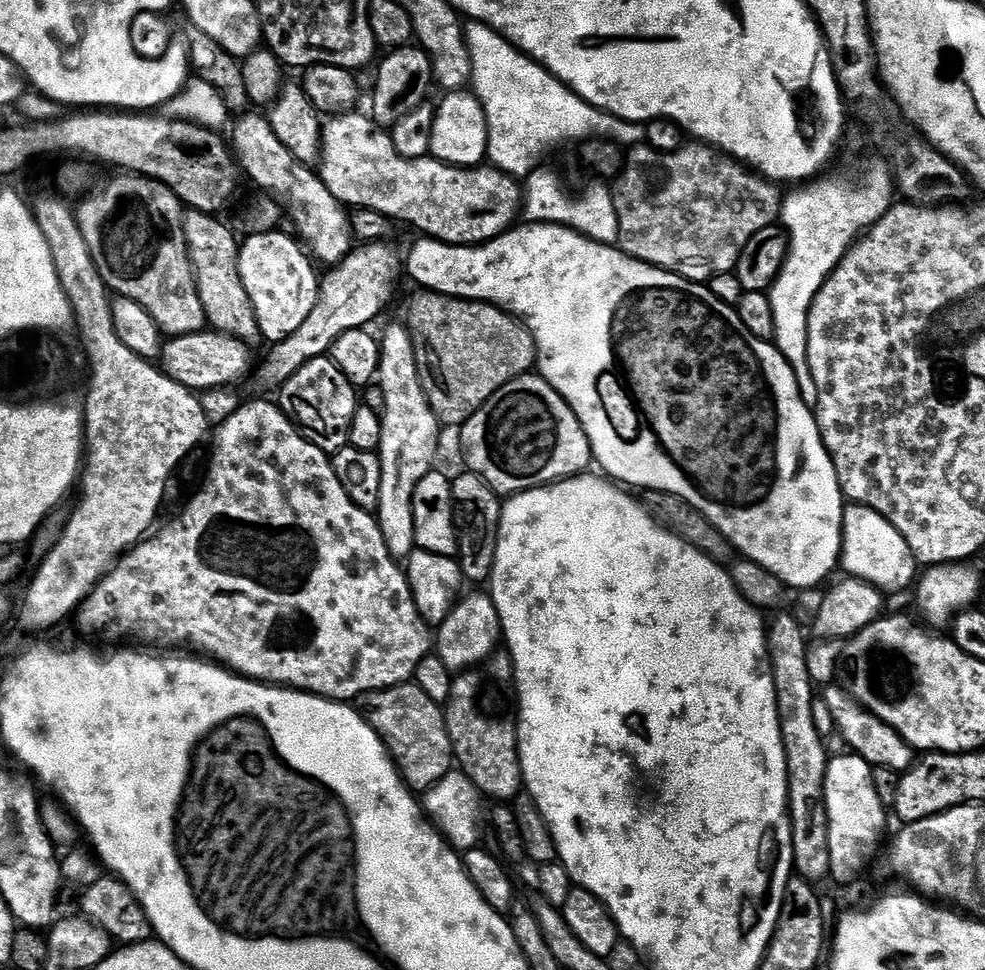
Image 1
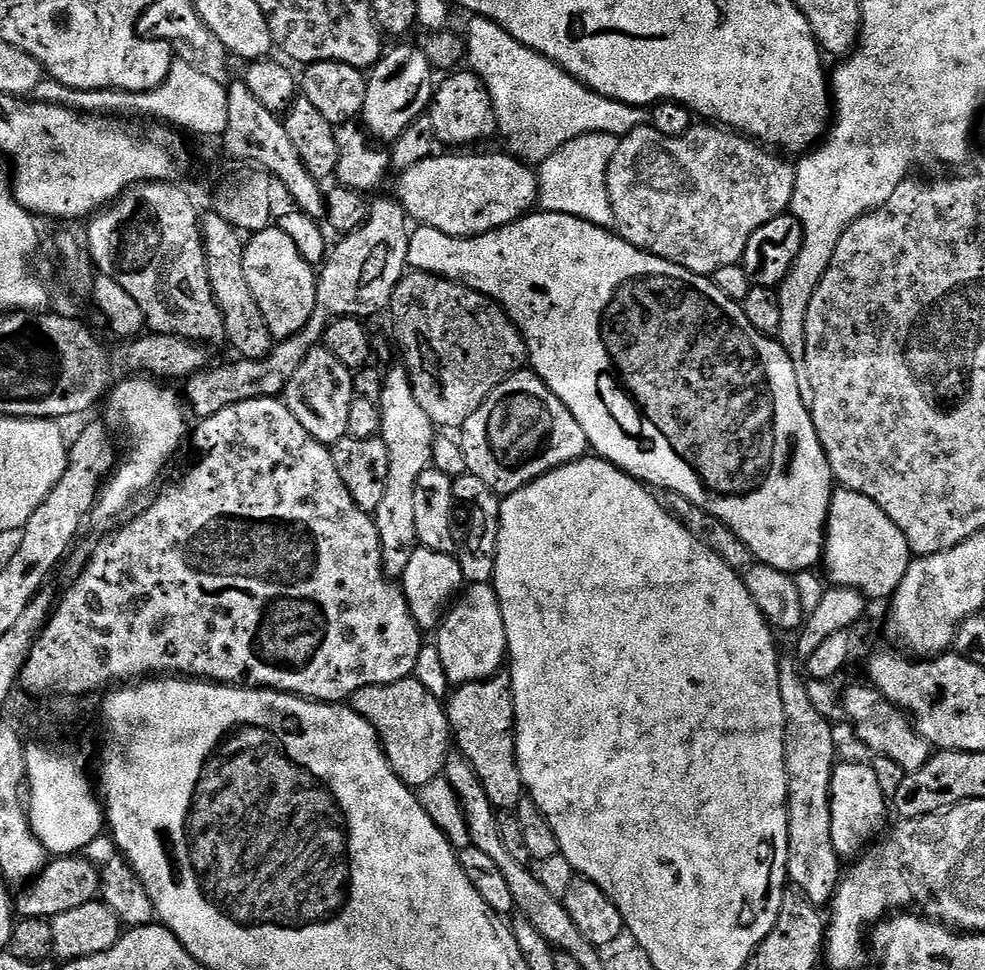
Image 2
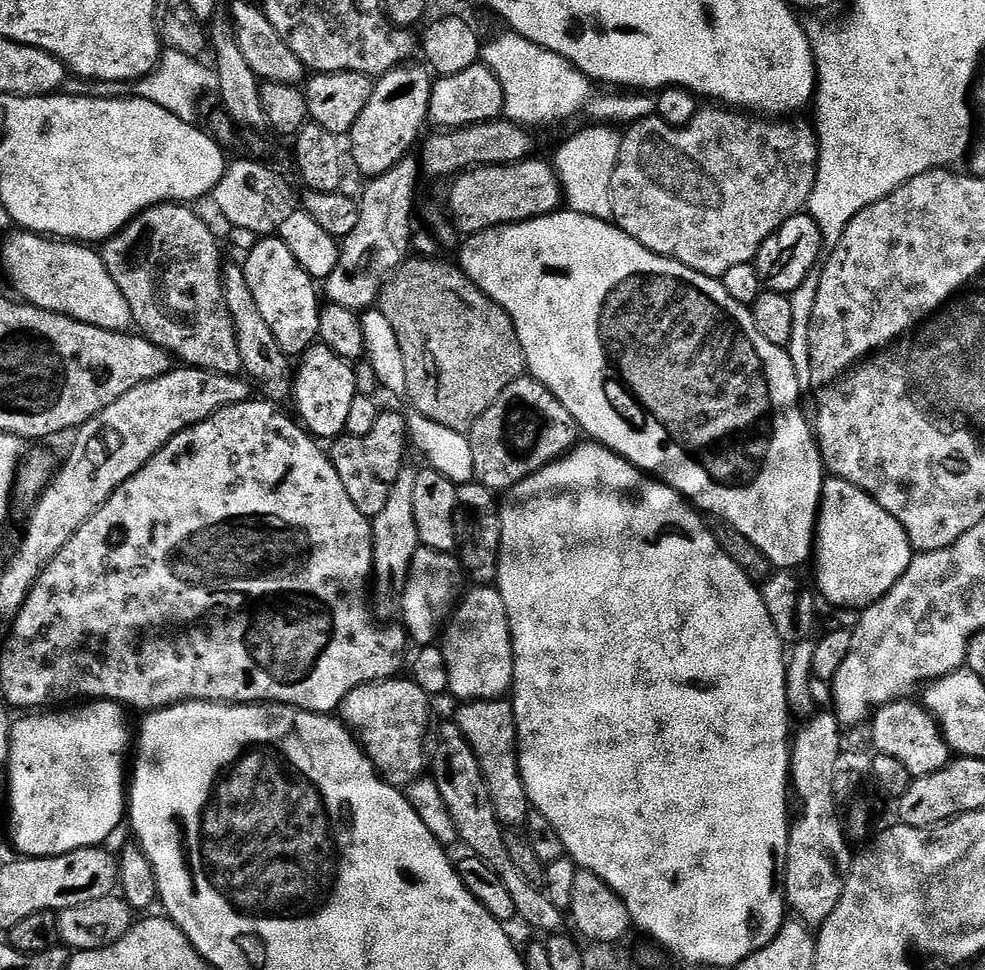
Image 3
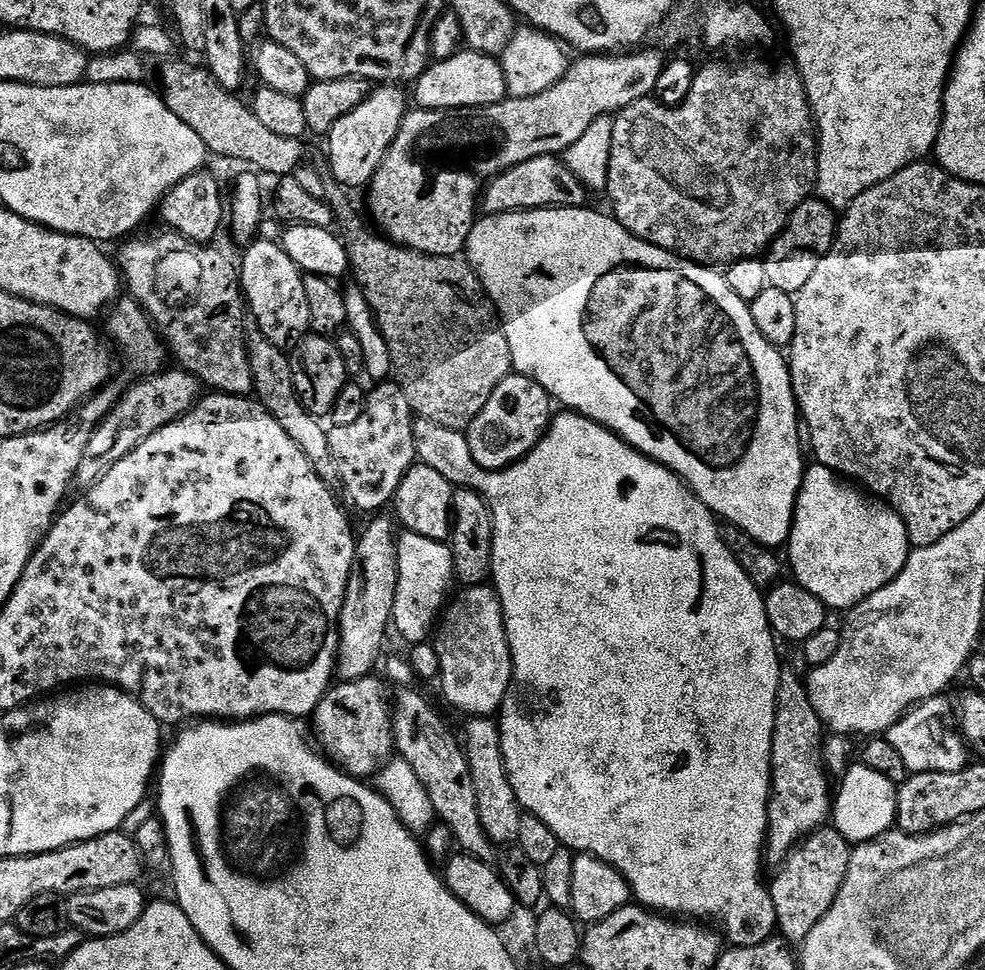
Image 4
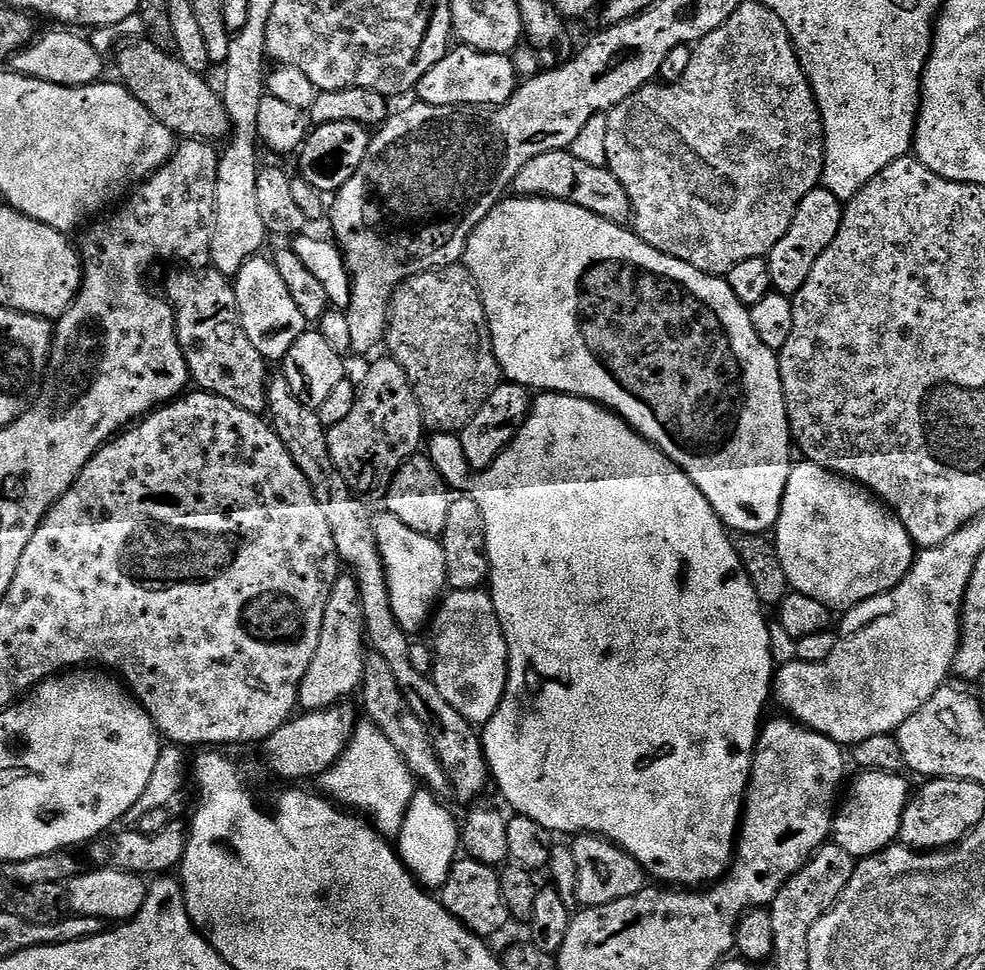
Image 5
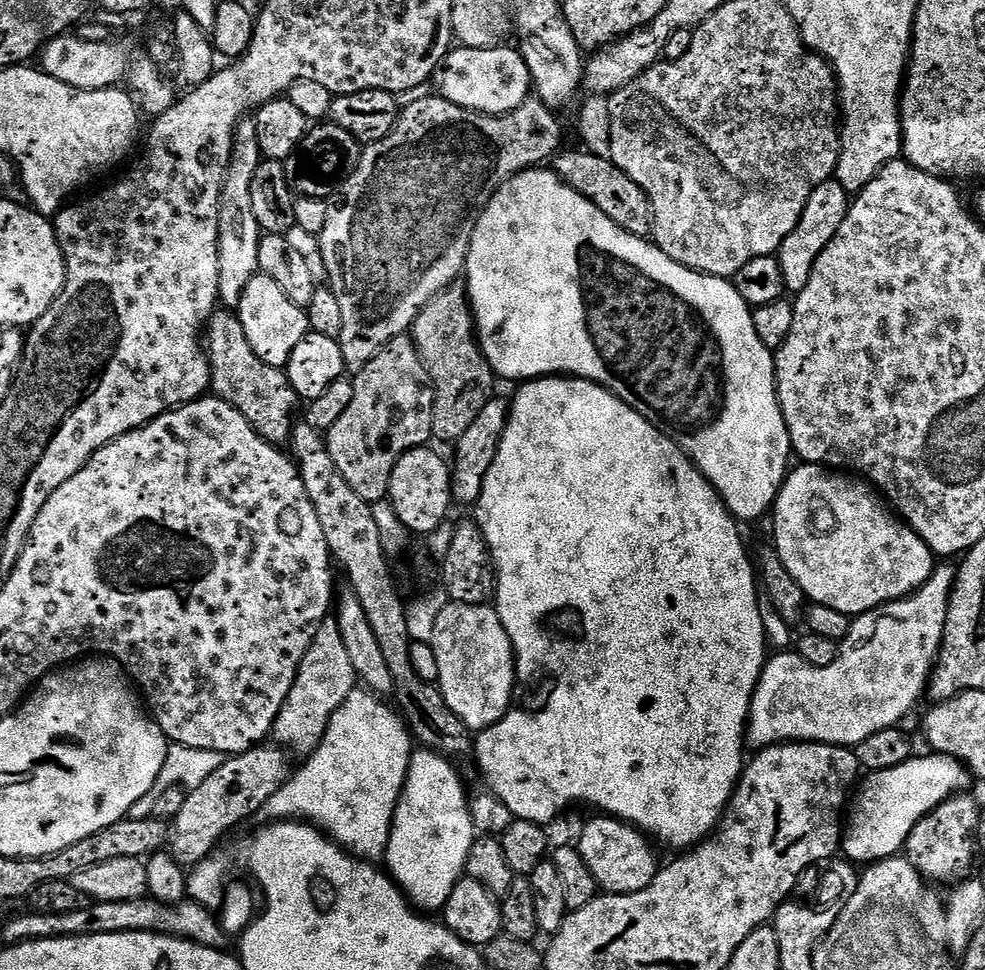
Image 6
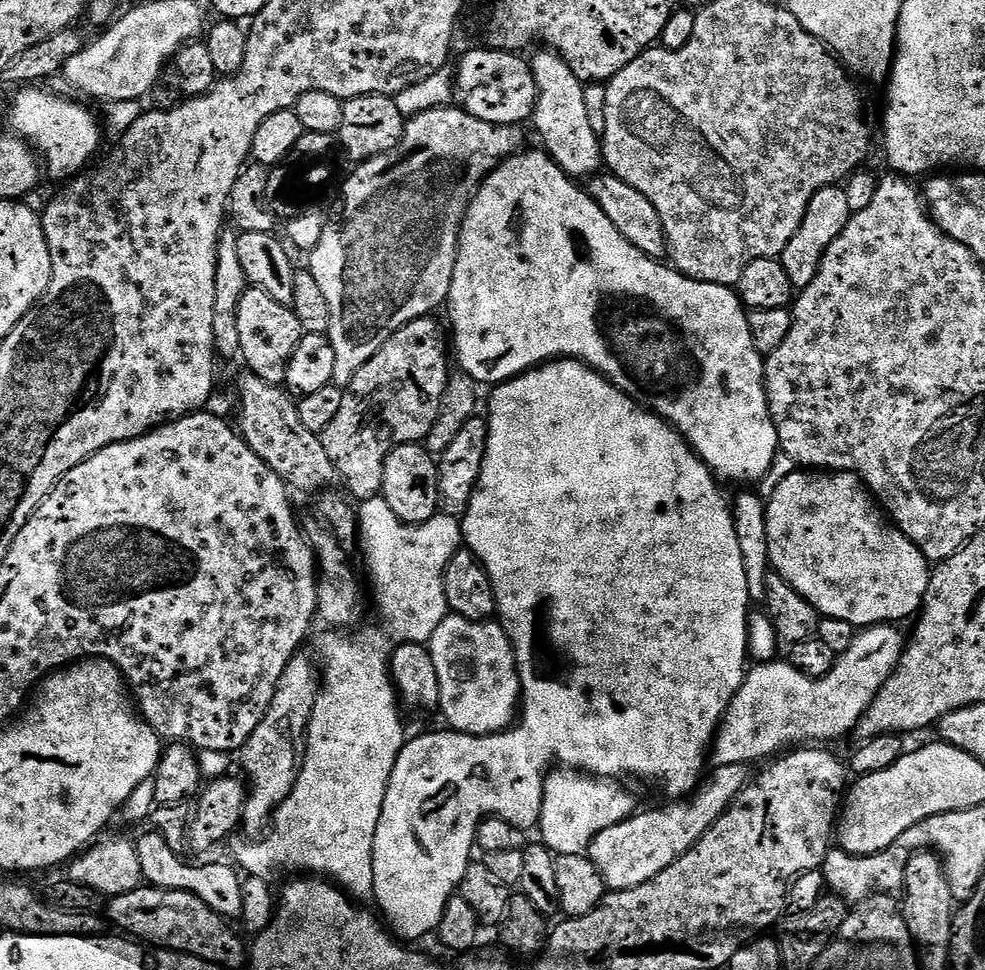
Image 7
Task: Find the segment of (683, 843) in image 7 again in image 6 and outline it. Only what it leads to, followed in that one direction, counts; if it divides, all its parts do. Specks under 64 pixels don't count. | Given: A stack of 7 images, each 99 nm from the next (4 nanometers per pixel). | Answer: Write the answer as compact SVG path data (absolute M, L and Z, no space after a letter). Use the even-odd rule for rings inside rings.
M596 814L596 817L581 830L578 841L580 853L590 874L596 880L597 889L613 896L629 896L650 886L658 871L656 852L651 846L653 847L649 837L639 828L607 814Z

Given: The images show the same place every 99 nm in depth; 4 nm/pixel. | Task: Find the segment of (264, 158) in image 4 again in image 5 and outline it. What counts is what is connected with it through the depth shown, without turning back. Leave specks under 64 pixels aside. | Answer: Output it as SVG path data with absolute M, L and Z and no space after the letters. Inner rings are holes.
M147 38L123 43L116 52L119 79L150 112L174 134L182 138L219 141L231 133L231 120L223 97L201 73L192 71L179 57L164 52Z

